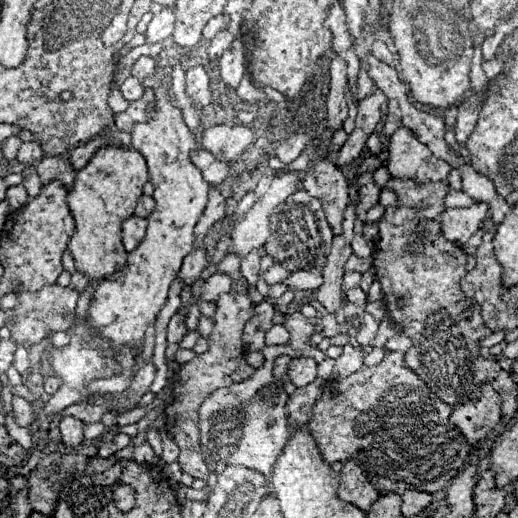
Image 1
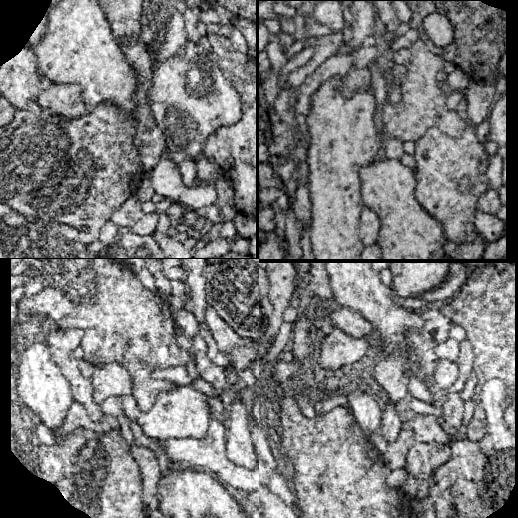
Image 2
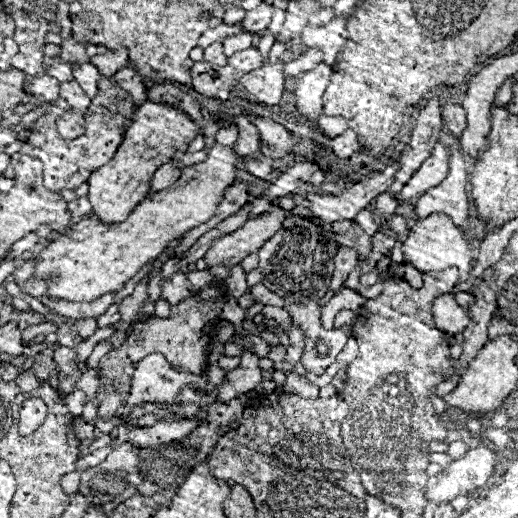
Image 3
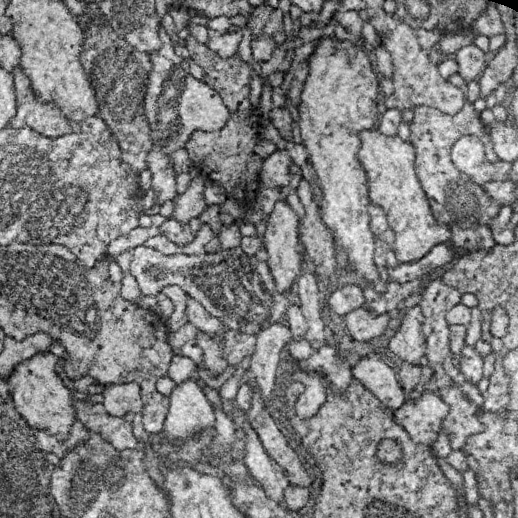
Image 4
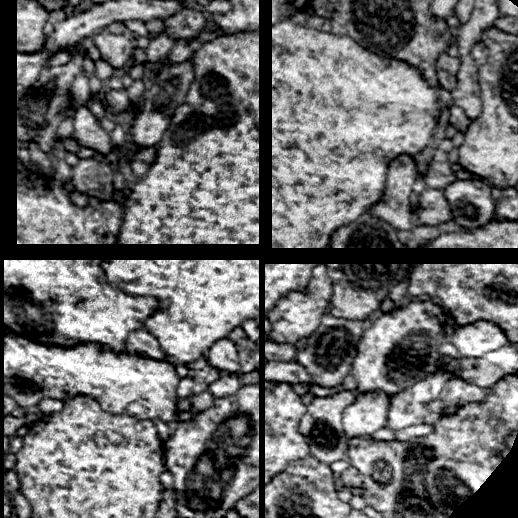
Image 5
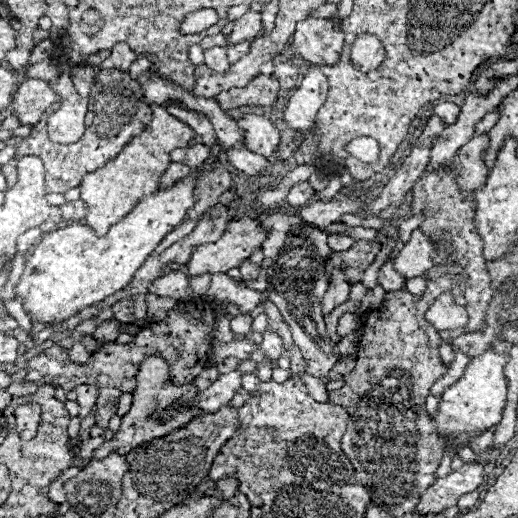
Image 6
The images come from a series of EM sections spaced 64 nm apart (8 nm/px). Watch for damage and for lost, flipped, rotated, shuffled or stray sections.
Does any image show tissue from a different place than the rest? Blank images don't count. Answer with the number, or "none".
5

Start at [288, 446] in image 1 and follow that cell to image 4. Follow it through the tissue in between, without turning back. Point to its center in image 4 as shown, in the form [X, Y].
[51, 40]

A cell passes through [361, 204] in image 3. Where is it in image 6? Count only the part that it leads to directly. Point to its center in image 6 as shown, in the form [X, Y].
[318, 213]

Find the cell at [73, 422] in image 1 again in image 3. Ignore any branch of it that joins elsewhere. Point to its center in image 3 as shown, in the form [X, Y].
[7, 340]

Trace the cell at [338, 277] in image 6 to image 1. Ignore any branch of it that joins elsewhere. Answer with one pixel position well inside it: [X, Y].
[323, 181]

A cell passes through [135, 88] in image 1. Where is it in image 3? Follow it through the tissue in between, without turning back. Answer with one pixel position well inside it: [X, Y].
[214, 54]

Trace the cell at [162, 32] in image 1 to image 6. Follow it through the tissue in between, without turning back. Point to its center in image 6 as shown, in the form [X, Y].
[248, 28]

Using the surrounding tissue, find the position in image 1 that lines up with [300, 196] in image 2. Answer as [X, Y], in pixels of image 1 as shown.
[181, 290]

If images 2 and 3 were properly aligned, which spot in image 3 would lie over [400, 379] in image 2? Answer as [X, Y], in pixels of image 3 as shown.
[269, 74]

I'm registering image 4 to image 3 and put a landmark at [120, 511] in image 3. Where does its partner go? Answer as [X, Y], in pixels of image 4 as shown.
[103, 17]

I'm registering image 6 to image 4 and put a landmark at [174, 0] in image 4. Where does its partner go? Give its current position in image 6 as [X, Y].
[71, 457]

